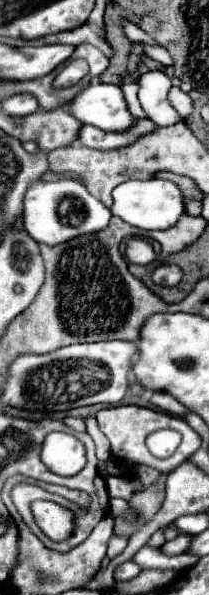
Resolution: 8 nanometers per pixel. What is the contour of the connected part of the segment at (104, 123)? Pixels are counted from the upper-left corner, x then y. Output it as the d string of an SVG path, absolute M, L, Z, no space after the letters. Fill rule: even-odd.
M90 81L72 101L68 101L70 113L88 125L96 125L104 131L124 131L132 125L134 117L126 109L124 95L118 85Z

